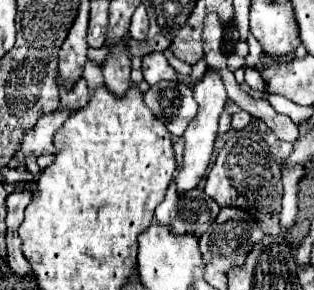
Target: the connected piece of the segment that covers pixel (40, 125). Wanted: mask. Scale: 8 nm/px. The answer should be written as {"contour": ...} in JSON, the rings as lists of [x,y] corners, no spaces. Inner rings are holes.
{"contour":[[[53,110],[49,114],[43,114],[41,120],[37,120],[37,124],[25,132],[25,140],[21,144],[21,148],[17,150],[17,158],[27,160],[29,154],[55,154],[55,146],[53,146],[53,136],[59,132],[59,128],[63,126],[63,122],[71,116],[73,110]]]}

